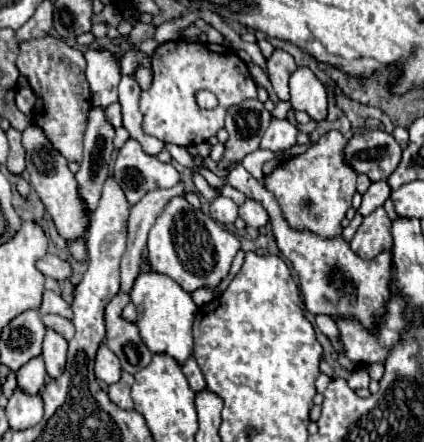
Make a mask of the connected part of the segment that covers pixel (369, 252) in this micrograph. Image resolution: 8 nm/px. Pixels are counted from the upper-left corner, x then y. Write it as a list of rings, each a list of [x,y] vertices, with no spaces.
[[[378,207],[364,217],[354,239],[350,241],[350,249],[362,259],[374,259],[382,251],[392,251],[390,217],[386,215],[384,207]]]

